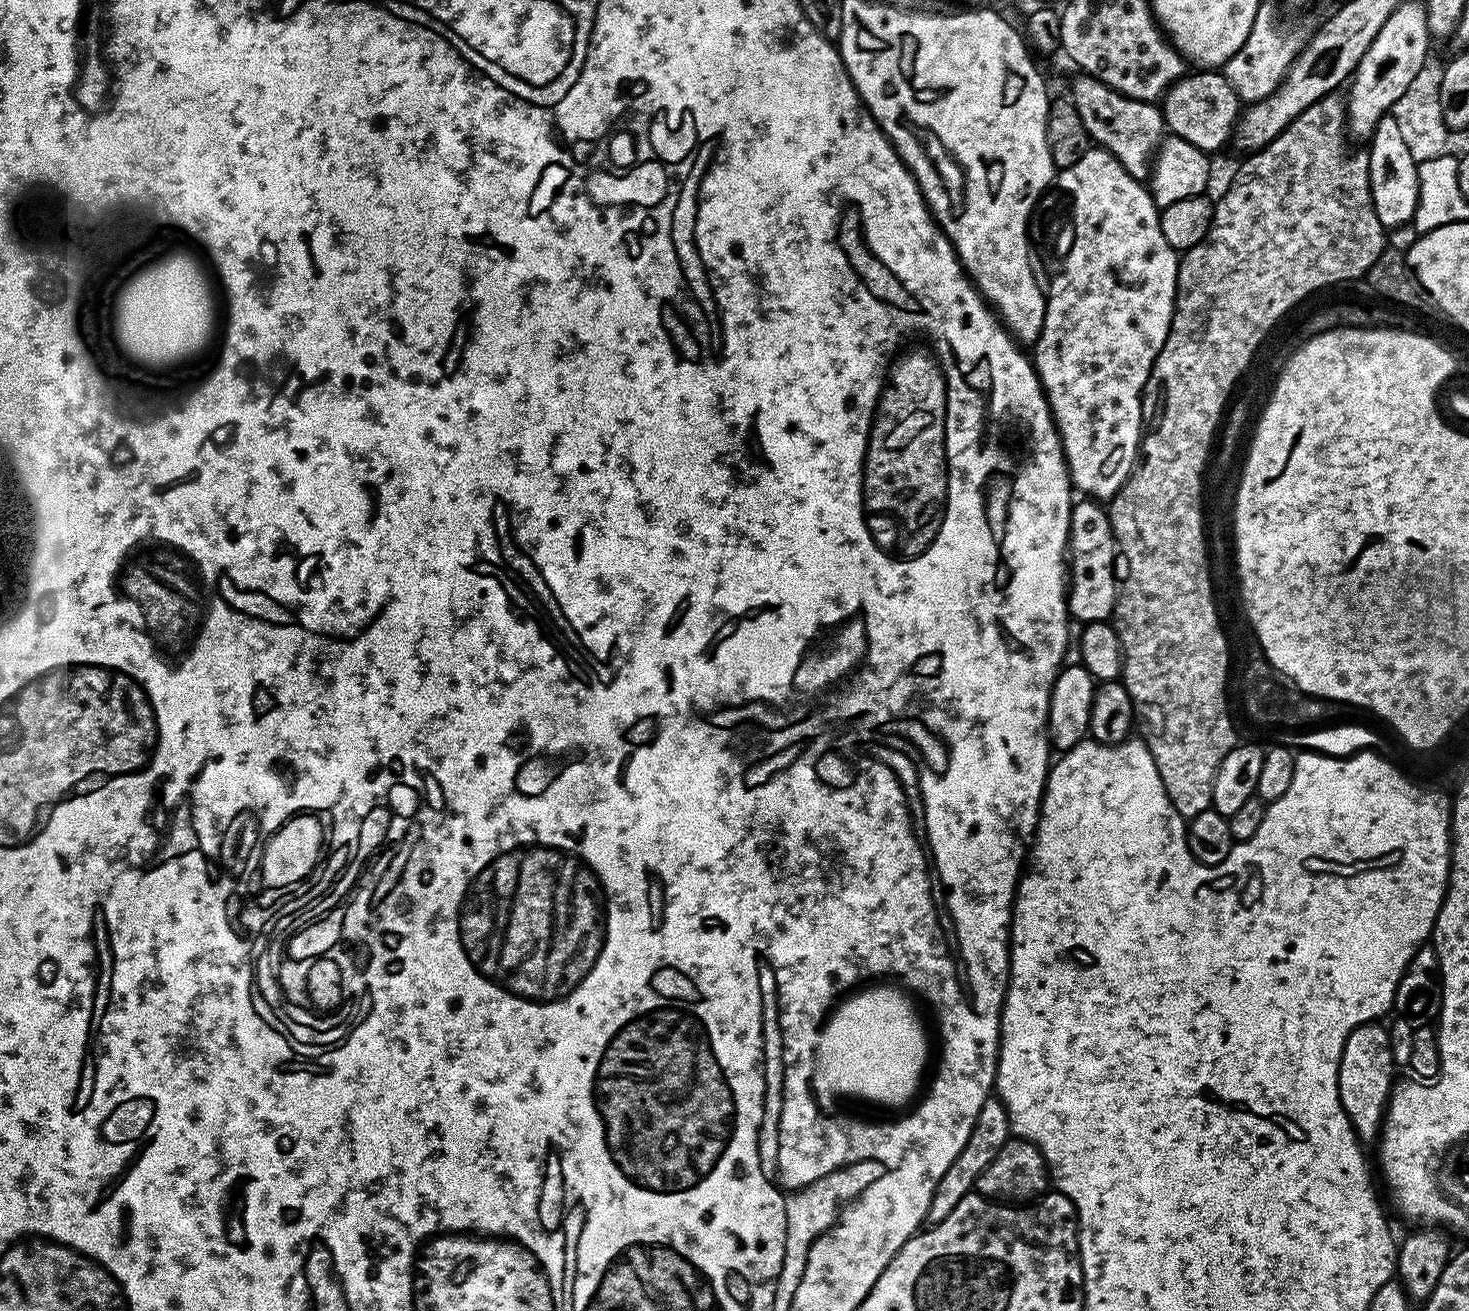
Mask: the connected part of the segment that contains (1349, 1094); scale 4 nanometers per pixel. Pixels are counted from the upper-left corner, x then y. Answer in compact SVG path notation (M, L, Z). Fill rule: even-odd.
M1373 1022L1358 1026L1346 1038L1346 1046L1342 1050L1342 1062L1338 1066L1338 1094L1350 1122L1354 1126L1356 1135L1361 1141L1375 1141L1380 1135L1380 1125L1384 1122L1384 1111L1388 1109L1388 1096L1392 1093L1394 1077L1392 1072L1397 1071L1396 1059L1392 1057L1392 1037L1387 1027L1383 1028L1383 1023Z

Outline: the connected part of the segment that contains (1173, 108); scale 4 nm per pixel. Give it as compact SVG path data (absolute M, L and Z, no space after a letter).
M1196 70L1193 76L1181 76L1164 93L1162 111L1167 131L1171 135L1190 142L1190 146L1198 146L1198 150L1215 154L1224 143L1227 145L1231 141L1242 111L1242 101L1223 71Z

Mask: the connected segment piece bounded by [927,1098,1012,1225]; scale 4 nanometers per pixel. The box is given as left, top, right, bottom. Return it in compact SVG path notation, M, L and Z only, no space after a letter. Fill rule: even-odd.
M989 1098L982 1106L982 1110L978 1110L978 1122L974 1122L974 1130L970 1130L970 1138L966 1142L962 1154L958 1154L958 1158L954 1158L954 1162L950 1162L950 1170L946 1170L946 1174L942 1174L942 1182L938 1182L938 1186L934 1190L928 1211L927 1223L929 1225L942 1222L942 1218L949 1216L953 1212L954 1206L958 1206L958 1202L962 1202L962 1198L970 1195L976 1187L982 1170L986 1170L986 1166L990 1166L990 1162L994 1162L998 1150L1002 1150L1002 1146L1006 1146L1006 1142L1011 1136L1012 1127L1008 1121L1006 1106L999 1098Z

